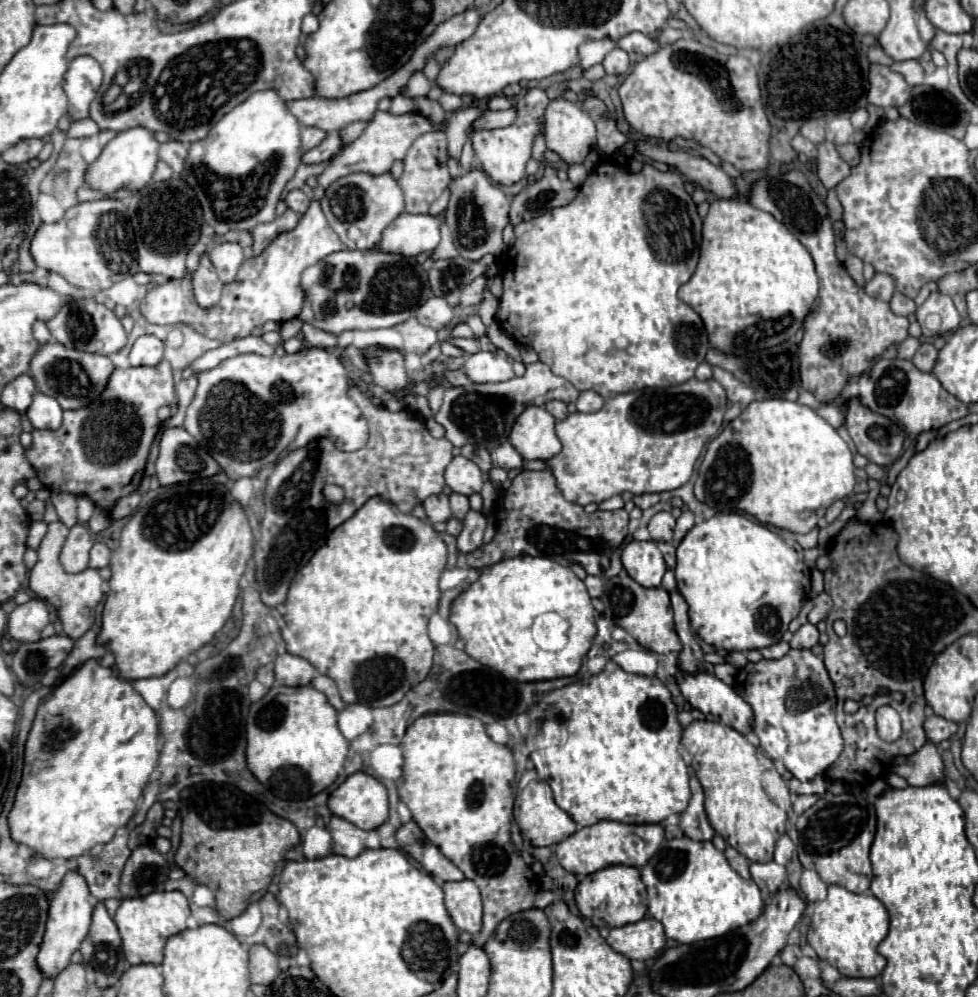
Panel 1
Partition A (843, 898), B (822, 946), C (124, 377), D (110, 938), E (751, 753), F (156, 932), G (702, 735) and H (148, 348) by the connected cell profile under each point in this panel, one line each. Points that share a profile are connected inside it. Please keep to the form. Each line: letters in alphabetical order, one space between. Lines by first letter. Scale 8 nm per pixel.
A B
C
D
E G
F
H

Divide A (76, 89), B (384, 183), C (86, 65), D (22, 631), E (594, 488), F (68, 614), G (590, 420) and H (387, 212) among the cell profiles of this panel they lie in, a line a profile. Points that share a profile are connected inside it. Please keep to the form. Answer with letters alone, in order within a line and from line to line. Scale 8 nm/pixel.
A C
B H
D
E G
F

